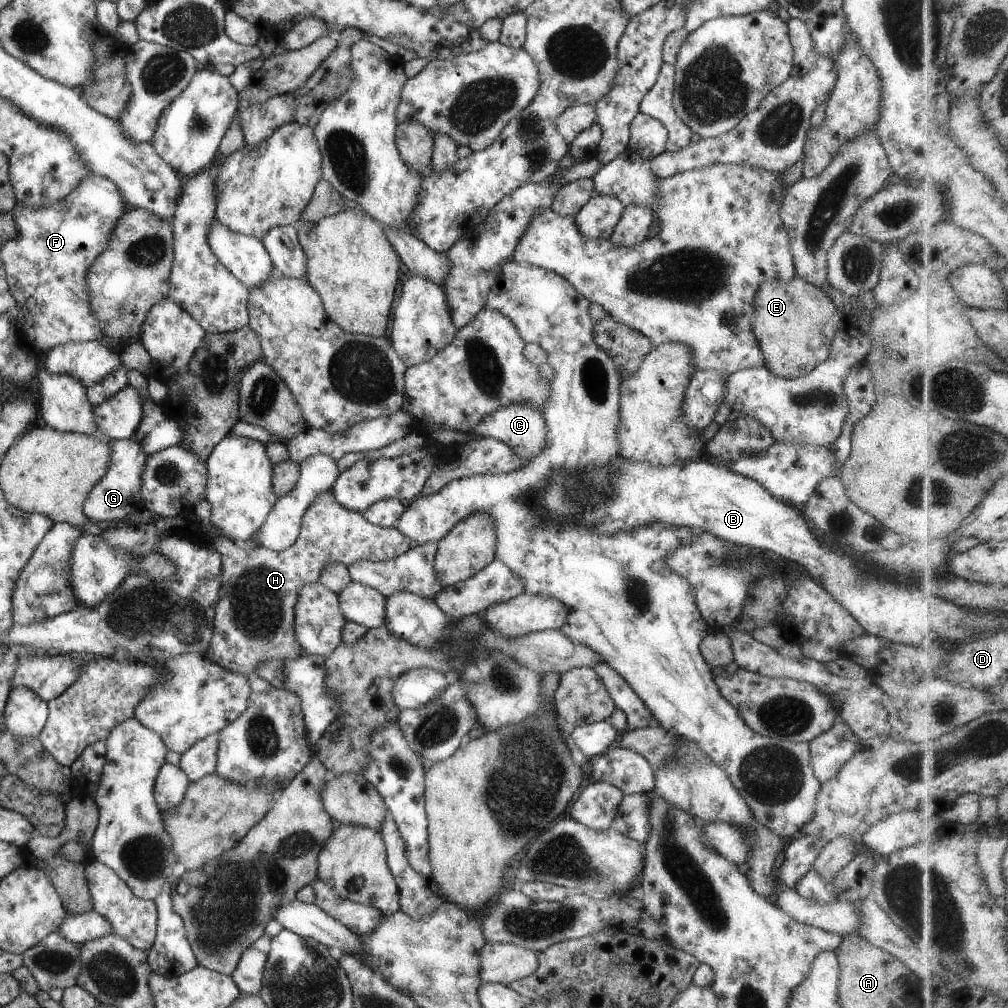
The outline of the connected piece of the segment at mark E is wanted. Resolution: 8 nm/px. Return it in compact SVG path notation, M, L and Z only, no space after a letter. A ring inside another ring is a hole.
M794 274L790 281L766 280L754 294L752 330L771 374L783 378L805 376L829 356L844 315L818 286Z

